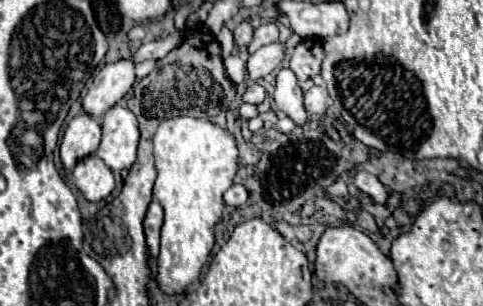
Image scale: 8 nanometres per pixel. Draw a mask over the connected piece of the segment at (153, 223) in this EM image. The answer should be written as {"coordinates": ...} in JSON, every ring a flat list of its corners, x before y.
{"coordinates":[[157,199,151,201,149,205,149,211,147,211,147,217,145,217,145,237,147,237,147,245,149,245,149,255,155,255,159,251,159,231,161,231,161,225,163,225,163,219,161,219,161,205]]}

